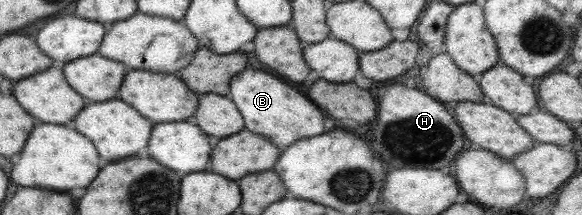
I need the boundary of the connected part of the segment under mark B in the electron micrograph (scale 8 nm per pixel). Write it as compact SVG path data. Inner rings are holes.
M244 68L240 73L232 76L230 79L229 97L238 112L242 113L244 128L256 135L266 137L274 146L280 147L280 151L288 145L292 145L296 139L302 137L312 137L324 133L328 129L328 120L326 114L302 95L294 85L288 85L278 78L264 71ZM324 125L324 127L322 127Z

